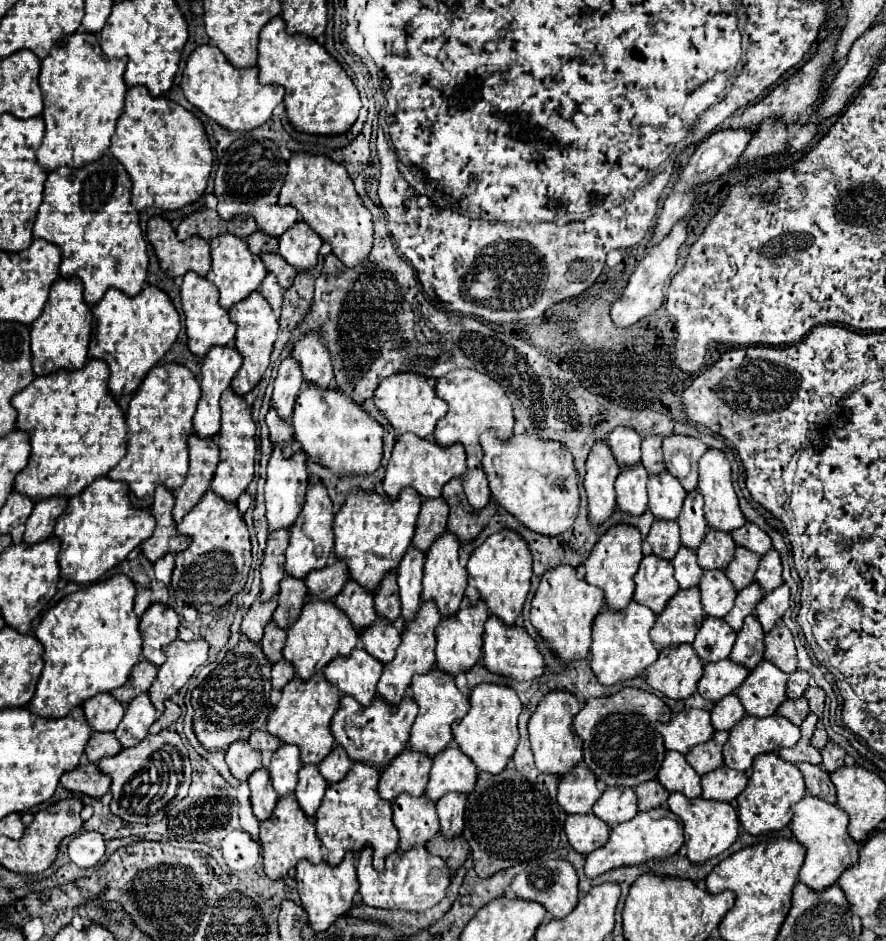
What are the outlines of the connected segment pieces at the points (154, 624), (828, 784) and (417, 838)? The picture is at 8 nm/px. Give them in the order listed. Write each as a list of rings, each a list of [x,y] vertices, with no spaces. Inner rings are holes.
[[[152,604],[140,620],[140,632],[144,636],[144,658],[156,666],[164,662],[164,648],[178,638],[180,618],[174,608],[166,604]]]
[[[798,764],[800,772],[804,774],[804,782],[806,782],[806,790],[812,796],[820,796],[828,802],[836,802],[836,788],[830,780],[830,774],[826,770],[822,770],[822,766],[814,766],[814,764]]]
[[[400,794],[392,802],[394,826],[400,832],[400,848],[426,844],[440,830],[436,820],[436,804],[428,804],[424,796]]]

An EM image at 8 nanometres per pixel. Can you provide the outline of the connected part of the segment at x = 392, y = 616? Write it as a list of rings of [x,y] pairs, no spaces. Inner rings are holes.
[[[388,572],[384,580],[380,582],[380,588],[376,590],[374,596],[374,606],[376,612],[388,620],[398,620],[400,618],[400,596],[398,596],[398,582],[396,582],[396,572]]]

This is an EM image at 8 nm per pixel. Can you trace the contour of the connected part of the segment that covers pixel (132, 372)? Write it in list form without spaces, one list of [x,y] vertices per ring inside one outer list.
[[[146,286],[136,296],[128,296],[118,288],[110,288],[102,300],[92,306],[94,332],[90,338],[90,358],[108,360],[110,382],[108,388],[114,396],[130,394],[138,388],[150,368],[170,350],[178,332],[180,316],[170,296],[158,286]]]

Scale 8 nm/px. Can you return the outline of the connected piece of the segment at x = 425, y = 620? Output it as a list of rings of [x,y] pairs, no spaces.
[[[424,600],[414,616],[414,620],[406,622],[404,630],[402,630],[402,642],[400,646],[396,648],[396,656],[392,662],[384,664],[384,672],[380,676],[380,682],[378,682],[378,694],[384,696],[390,704],[398,704],[404,694],[406,694],[406,688],[412,680],[414,674],[420,674],[420,672],[430,672],[430,668],[434,668],[434,662],[436,662],[436,656],[434,656],[434,648],[436,648],[436,638],[434,638],[434,628],[438,626],[440,622],[440,612],[436,608],[436,602],[434,600]]]

